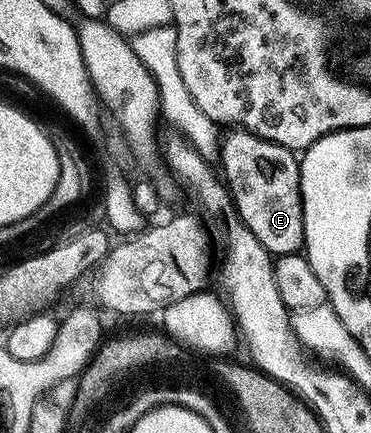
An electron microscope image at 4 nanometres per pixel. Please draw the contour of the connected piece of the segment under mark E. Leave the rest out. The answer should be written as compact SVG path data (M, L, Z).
M229 129L221 140L219 171L227 184L233 206L237 208L237 216L251 233L255 233L259 245L274 257L298 254L305 241L298 156L283 145L249 131Z

